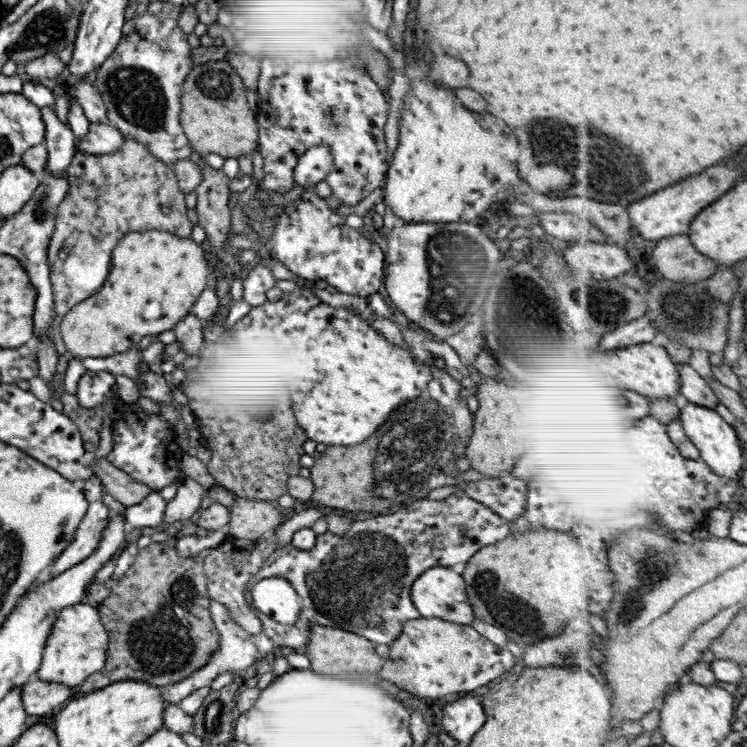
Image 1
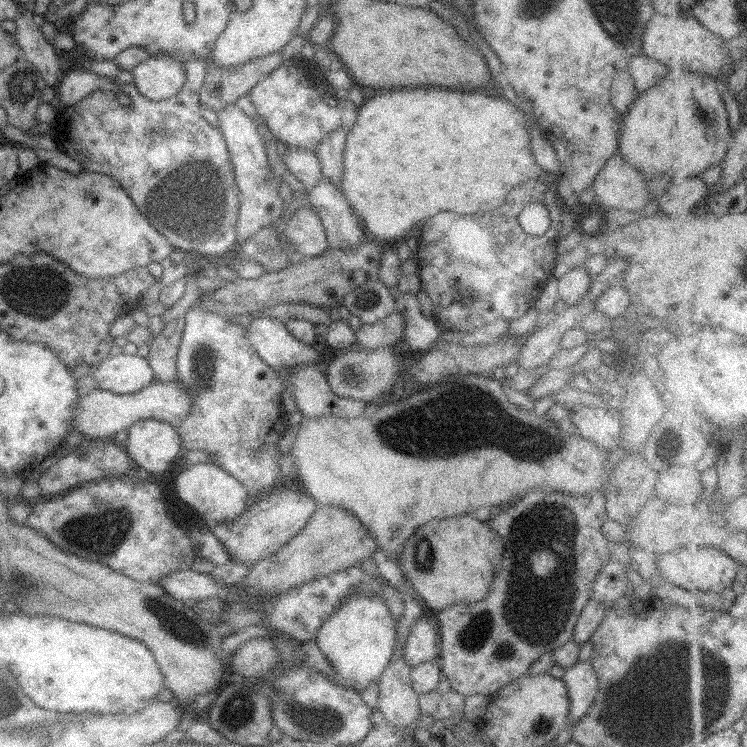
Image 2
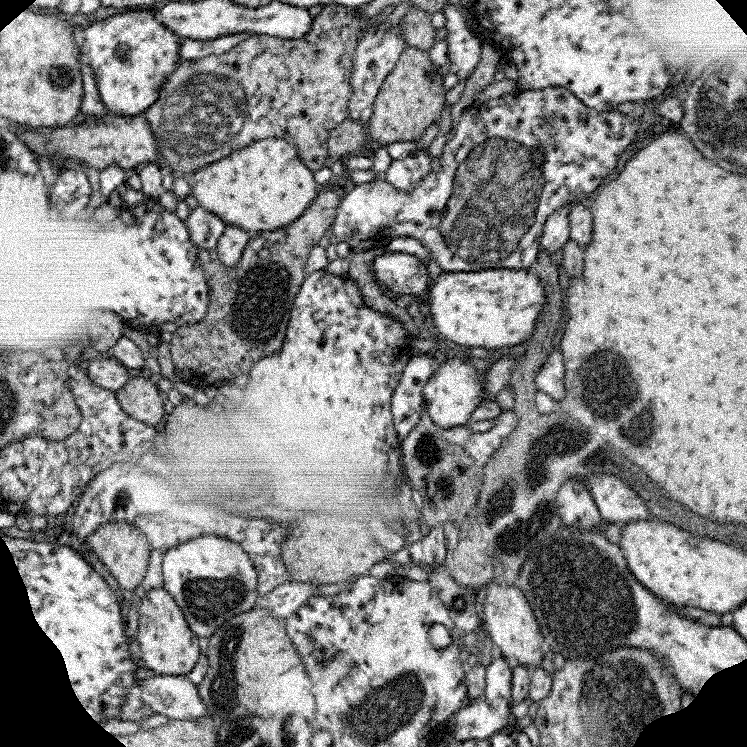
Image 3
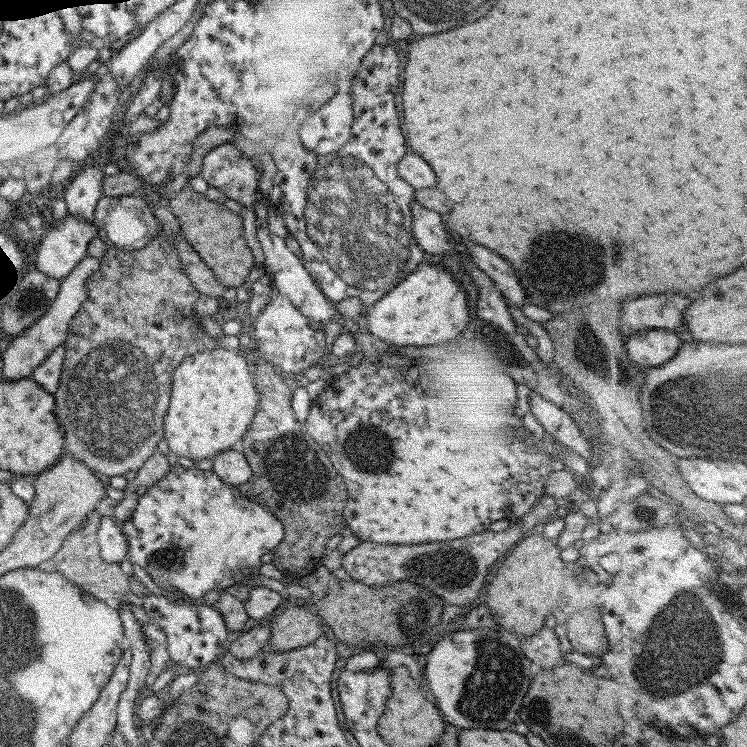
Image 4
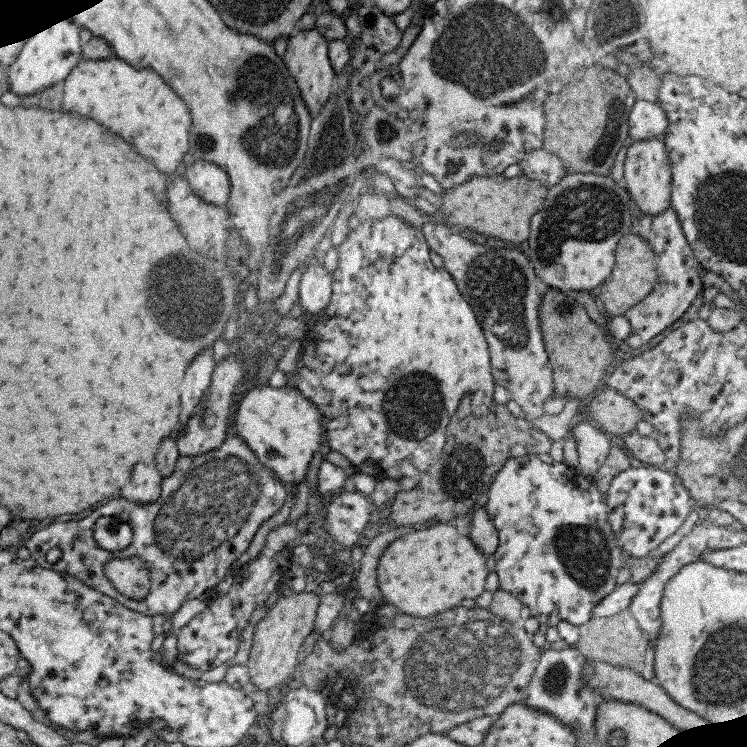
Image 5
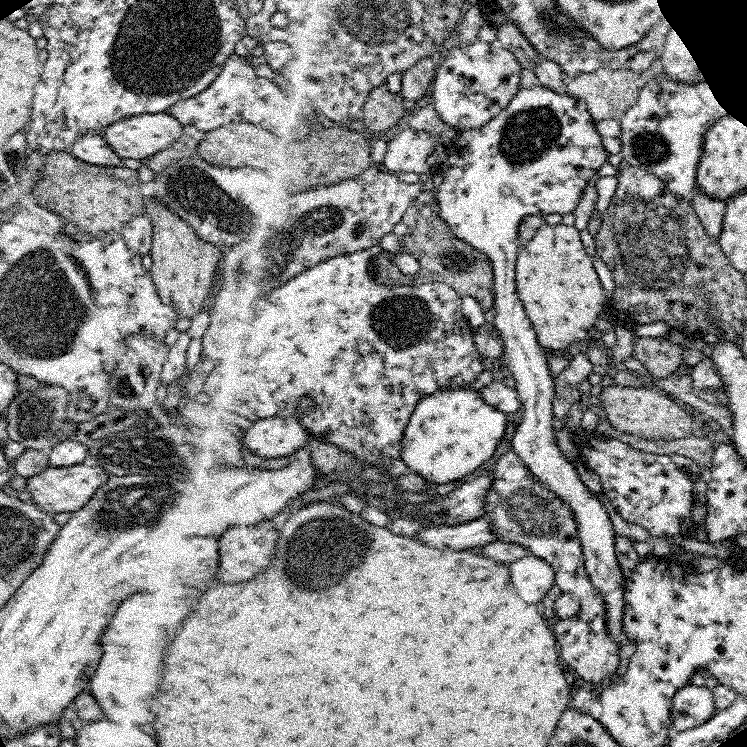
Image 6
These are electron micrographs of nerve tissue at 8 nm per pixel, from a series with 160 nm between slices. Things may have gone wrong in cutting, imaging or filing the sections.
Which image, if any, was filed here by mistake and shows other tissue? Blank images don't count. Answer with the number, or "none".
2

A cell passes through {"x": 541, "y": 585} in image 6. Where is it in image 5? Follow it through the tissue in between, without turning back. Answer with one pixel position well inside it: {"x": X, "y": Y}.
{"x": 144, "y": 488}

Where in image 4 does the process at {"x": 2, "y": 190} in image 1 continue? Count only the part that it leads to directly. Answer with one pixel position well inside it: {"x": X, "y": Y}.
{"x": 27, "y": 352}

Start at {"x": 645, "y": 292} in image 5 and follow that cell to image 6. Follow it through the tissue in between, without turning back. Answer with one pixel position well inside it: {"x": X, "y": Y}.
{"x": 235, "y": 145}

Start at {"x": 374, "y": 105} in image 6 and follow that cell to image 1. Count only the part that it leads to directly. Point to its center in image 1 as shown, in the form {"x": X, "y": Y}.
{"x": 249, "y": 518}

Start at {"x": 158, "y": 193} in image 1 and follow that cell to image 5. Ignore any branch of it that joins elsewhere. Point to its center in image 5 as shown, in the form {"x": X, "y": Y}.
{"x": 403, "y": 678}

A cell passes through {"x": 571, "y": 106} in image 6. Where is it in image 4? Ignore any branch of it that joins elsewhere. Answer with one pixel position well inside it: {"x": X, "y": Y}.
{"x": 193, "y": 534}

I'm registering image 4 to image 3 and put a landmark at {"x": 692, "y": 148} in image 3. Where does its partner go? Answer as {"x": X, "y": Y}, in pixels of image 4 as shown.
{"x": 438, "y": 36}

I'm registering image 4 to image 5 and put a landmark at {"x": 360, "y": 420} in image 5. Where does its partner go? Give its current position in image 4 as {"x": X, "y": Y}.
{"x": 380, "y": 397}

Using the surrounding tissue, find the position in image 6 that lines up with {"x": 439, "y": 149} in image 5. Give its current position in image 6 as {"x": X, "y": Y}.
{"x": 140, "y": 345}

